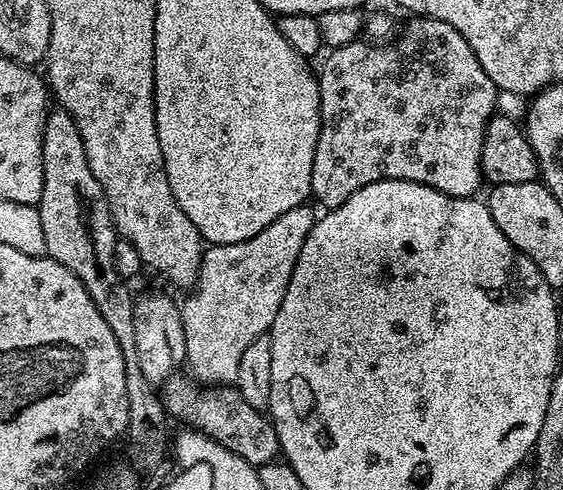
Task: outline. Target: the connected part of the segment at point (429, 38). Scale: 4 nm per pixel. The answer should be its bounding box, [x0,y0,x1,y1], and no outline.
[310,16,500,210]

